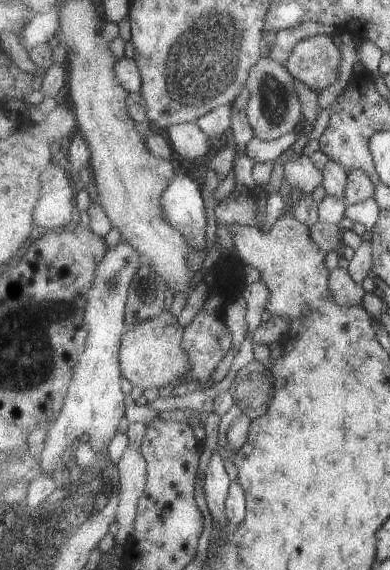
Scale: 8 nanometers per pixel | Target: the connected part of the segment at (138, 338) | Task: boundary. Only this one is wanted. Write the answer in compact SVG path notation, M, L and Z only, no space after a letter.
M168 311L155 318L136 324L122 336L120 367L124 378L142 389L173 387L179 384L191 370L189 353L182 347L185 327Z

